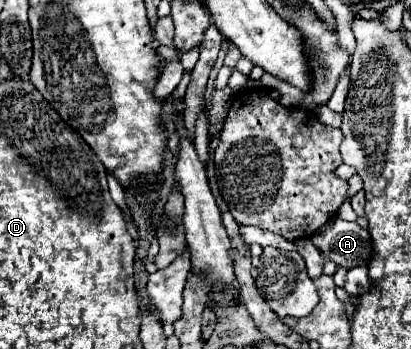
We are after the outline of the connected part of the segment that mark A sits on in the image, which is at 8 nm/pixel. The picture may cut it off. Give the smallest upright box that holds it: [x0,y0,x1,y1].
[312,217,372,269]

